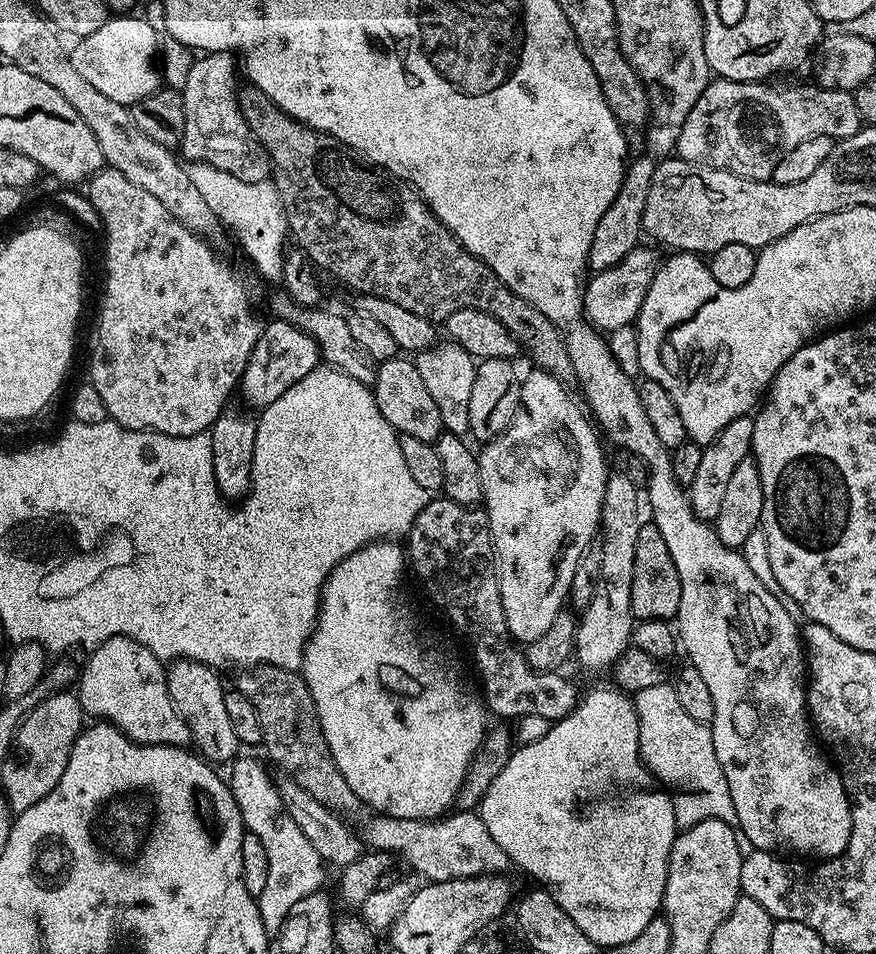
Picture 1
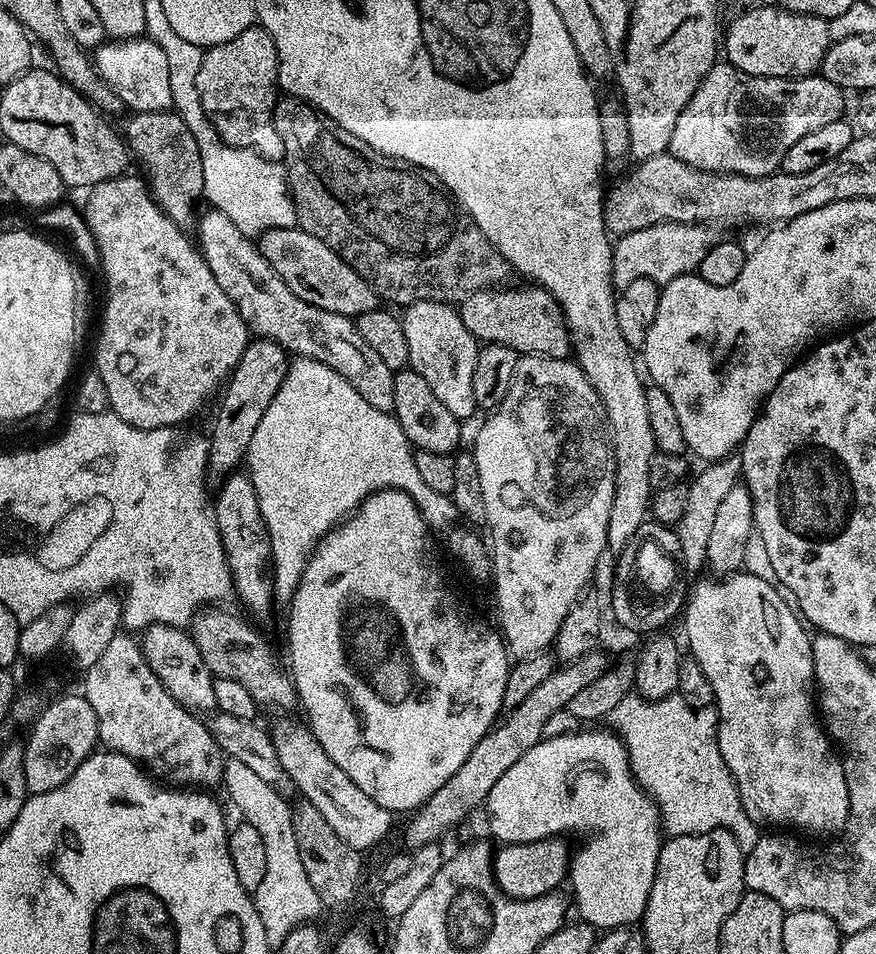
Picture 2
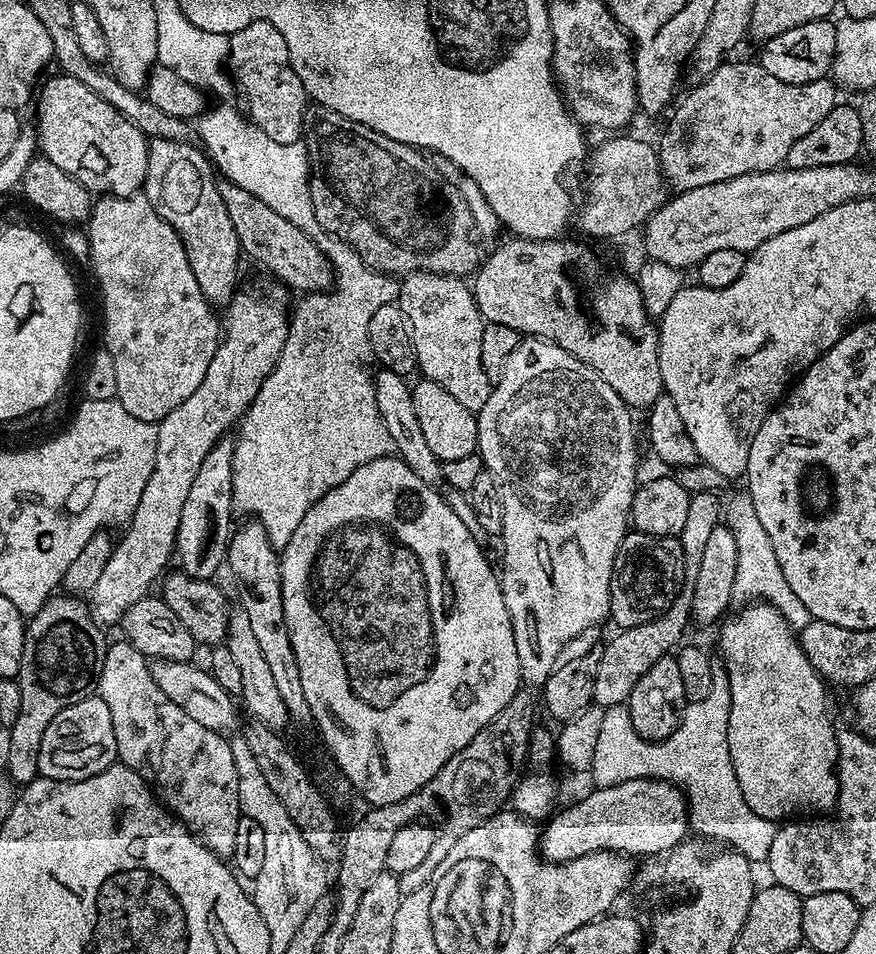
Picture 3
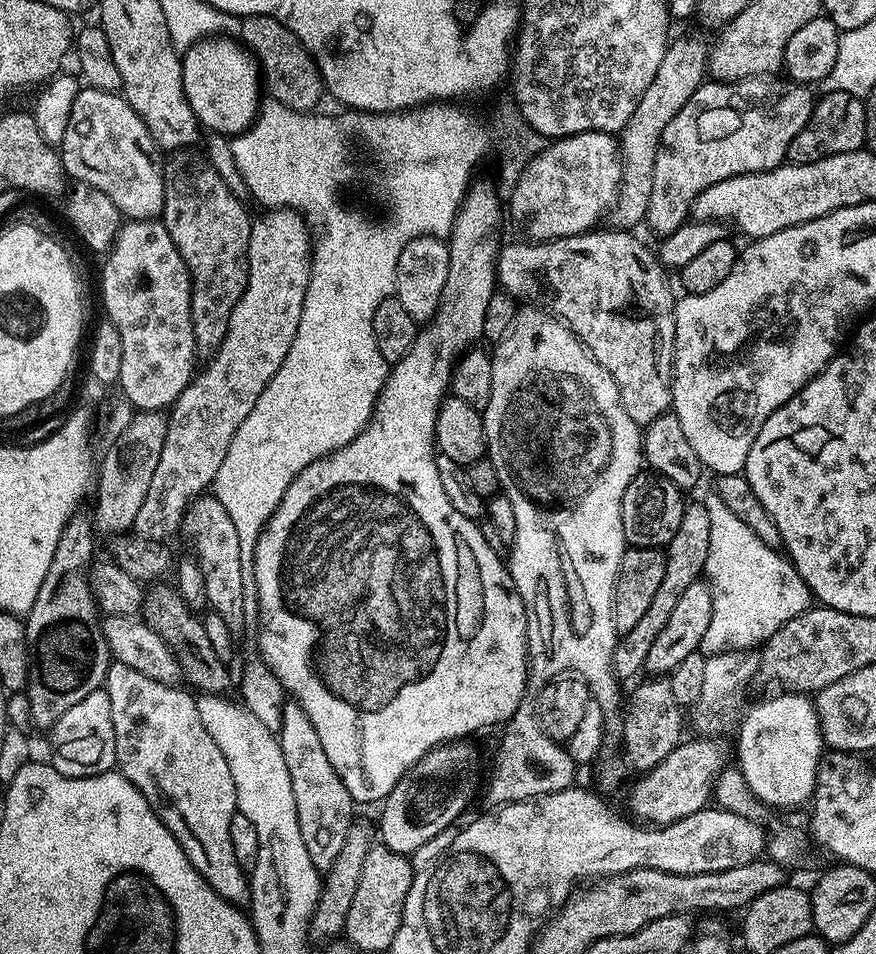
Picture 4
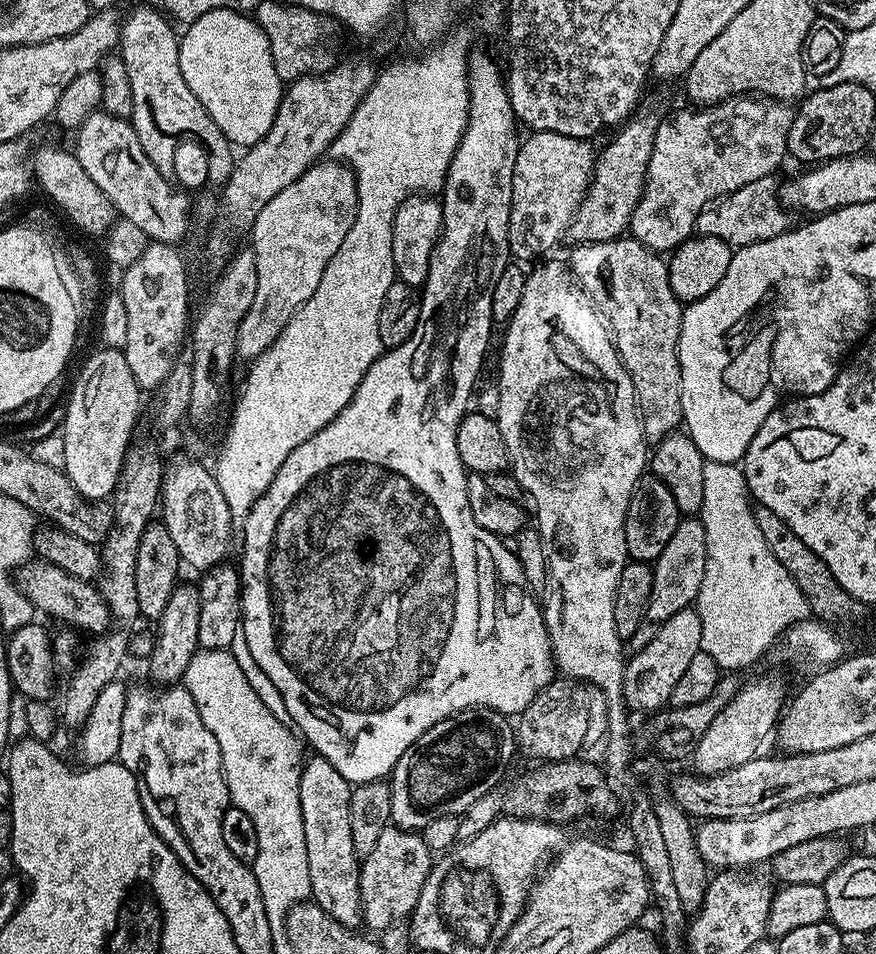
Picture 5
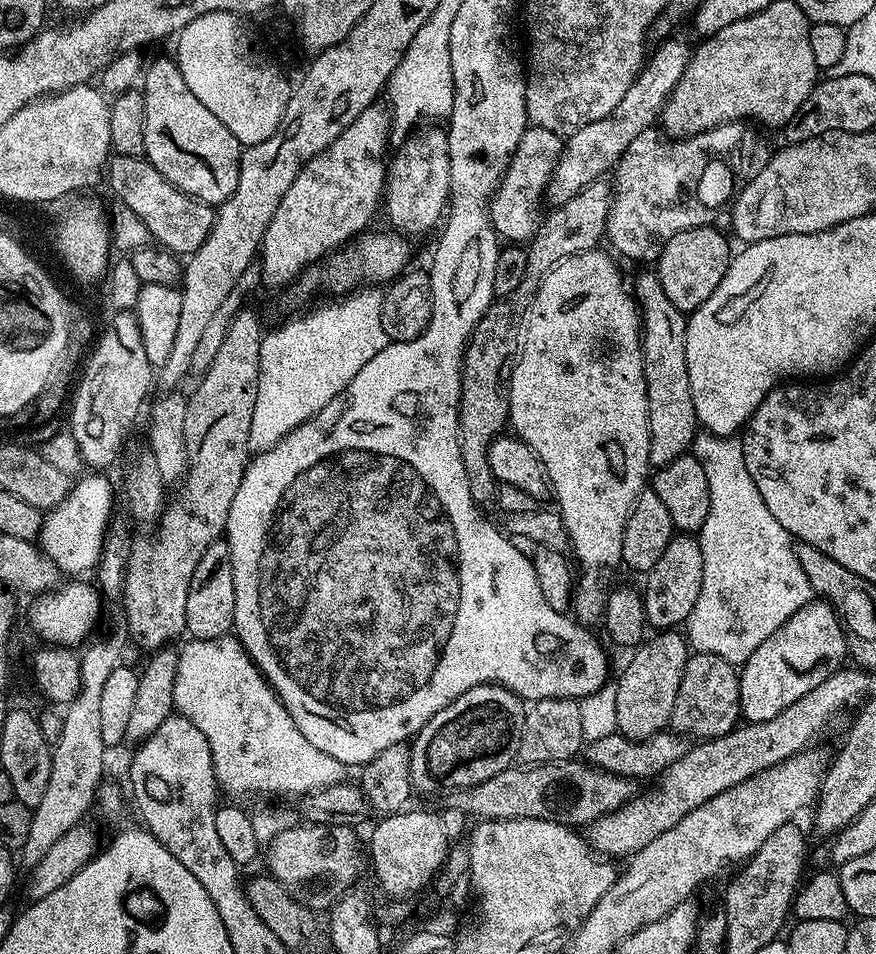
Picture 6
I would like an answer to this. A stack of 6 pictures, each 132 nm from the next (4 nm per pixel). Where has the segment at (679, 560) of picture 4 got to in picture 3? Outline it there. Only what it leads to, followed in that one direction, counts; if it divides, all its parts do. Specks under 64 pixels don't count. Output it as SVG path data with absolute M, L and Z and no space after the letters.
M712 490L691 493L690 510L686 513L686 522L682 525L678 537L681 552L679 555L682 557L682 583L674 602L658 618L642 626L626 628L615 633L617 636L605 646L600 661L597 659L594 664L590 697L593 705L602 709L623 705L634 690L634 686L638 686L638 678L642 678L642 674L646 674L646 670L650 670L650 666L654 666L658 658L669 655L685 639L683 636L688 628L688 619L691 621L694 616L692 603L694 602L694 582L698 582L698 569L702 567L702 557L710 539L710 533L713 532L714 526L722 522L720 500L716 495L717 493Z

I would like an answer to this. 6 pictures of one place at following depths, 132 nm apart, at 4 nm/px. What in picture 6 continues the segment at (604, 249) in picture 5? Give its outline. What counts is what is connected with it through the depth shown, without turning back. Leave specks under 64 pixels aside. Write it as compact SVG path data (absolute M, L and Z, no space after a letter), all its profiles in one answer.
M648 270L644 272L636 280L636 288L634 284L634 295L638 301L638 307L642 313L642 343L644 345L644 377L646 378L646 398L648 399L648 429L650 430L650 454L648 455L648 463L653 469L666 466L670 462L674 462L674 458L685 455L693 447L694 441L698 435L698 421L696 419L696 411L694 410L694 398L690 394L690 374L686 370L686 326L688 321L685 313L678 310L678 306L674 306L674 302L670 302L670 298L666 298L666 290L662 290L662 282L657 278L655 271Z

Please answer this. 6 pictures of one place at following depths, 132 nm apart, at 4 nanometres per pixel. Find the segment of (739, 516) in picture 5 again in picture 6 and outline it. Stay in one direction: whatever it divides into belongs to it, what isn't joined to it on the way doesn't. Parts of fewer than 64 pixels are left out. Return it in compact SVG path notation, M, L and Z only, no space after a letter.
M701 431L694 441L694 454L698 458L698 462L703 463L702 470L706 470L706 482L710 482L710 514L706 514L706 522L698 533L702 550L702 591L698 593L698 602L694 602L694 610L690 610L688 615L686 639L692 652L718 654L718 658L726 658L726 662L743 666L750 658L750 654L754 654L754 650L758 650L758 646L762 646L762 642L766 642L766 638L770 638L770 634L774 634L774 630L781 628L790 617L798 614L798 610L802 610L802 606L810 603L814 593L806 574L802 574L802 566L798 566L794 538L784 529L782 522L778 522L778 518L774 518L774 514L770 514L770 506L766 506L766 502L762 502L762 494L758 494L758 486L754 486L754 478L750 478L750 470L746 470L743 443L730 436L714 436L711 432Z

